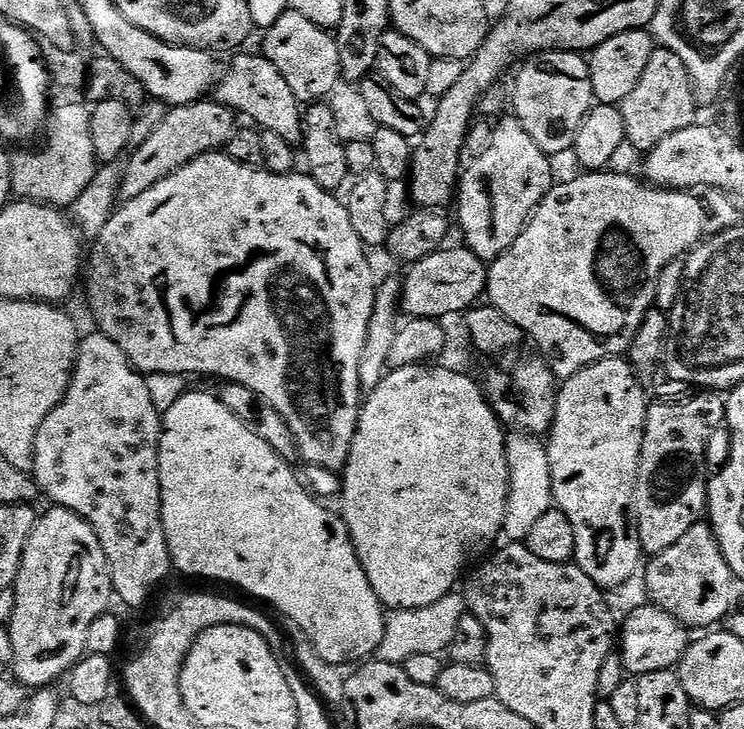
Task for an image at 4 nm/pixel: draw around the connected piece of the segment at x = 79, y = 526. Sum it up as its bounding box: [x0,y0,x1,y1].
[7,506,114,690]

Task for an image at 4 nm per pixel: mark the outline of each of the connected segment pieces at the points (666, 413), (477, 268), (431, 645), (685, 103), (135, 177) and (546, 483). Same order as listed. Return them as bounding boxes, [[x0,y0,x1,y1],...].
[[634,390,728,558],[402,246,489,322],[375,594,466,666],[618,47,698,154],[123,98,238,199],[503,434,553,542]]

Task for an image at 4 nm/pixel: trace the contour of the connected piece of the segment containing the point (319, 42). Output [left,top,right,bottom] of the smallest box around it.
[262,10,341,102]

